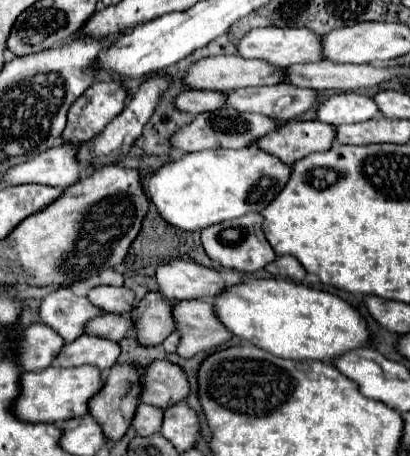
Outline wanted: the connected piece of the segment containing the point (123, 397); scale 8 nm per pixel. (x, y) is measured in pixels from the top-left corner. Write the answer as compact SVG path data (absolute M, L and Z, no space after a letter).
M115 364L111 368L101 392L95 398L91 398L89 412L95 414L95 418L99 418L99 424L103 426L103 432L109 436L109 440L119 440L127 432L127 428L135 416L141 390L143 390L141 368L137 364Z

